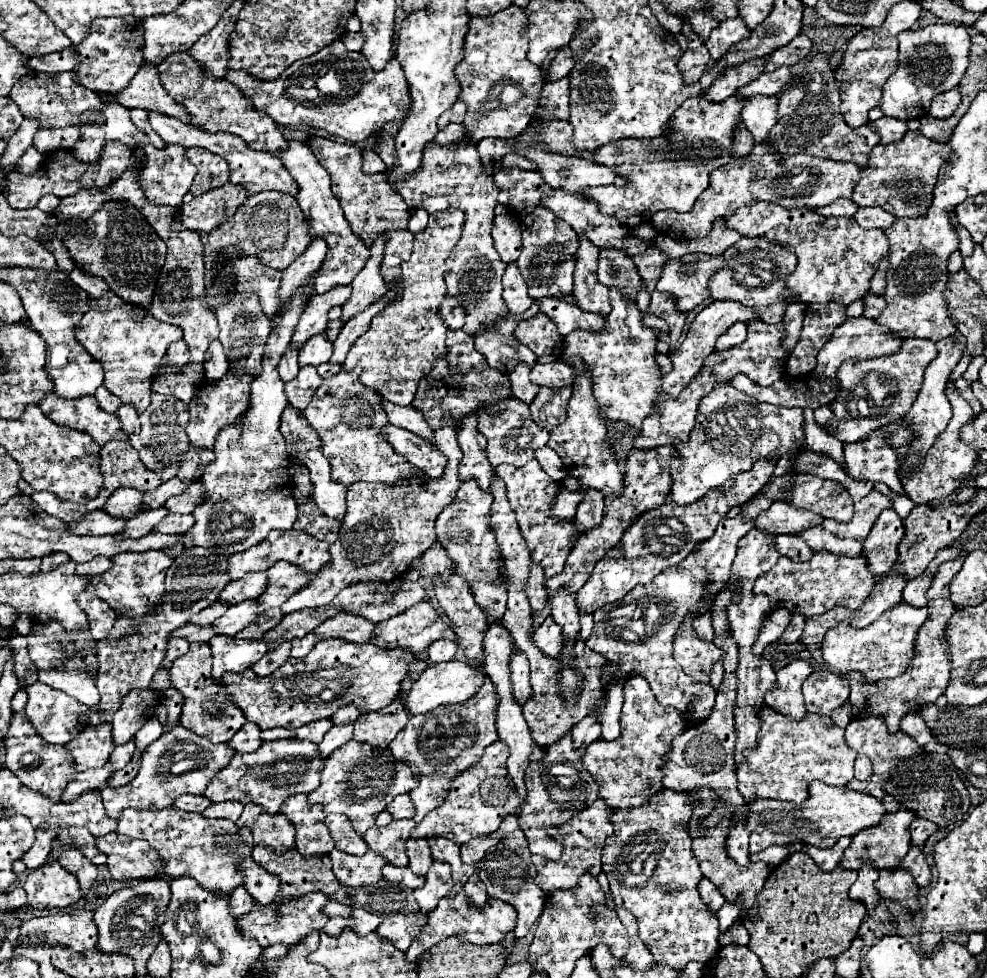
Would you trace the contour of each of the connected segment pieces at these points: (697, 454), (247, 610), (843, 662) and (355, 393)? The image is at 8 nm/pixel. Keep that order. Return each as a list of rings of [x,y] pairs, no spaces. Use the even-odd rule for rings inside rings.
[[[730,384],[714,388],[702,398],[698,406],[696,426],[690,432],[686,444],[676,444],[680,458],[672,464],[672,492],[670,498],[676,504],[692,504],[706,496],[710,490],[722,488],[740,472],[748,472],[758,456],[768,456],[772,450],[786,454],[796,444],[804,442],[802,410],[782,408],[762,402],[750,402],[750,398]]]
[[[244,600],[242,604],[234,604],[228,608],[224,616],[214,620],[212,628],[218,636],[236,636],[242,628],[246,628],[260,614],[258,600]]]
[[[900,602],[894,608],[886,610],[868,628],[856,630],[856,628],[846,628],[846,624],[842,624],[842,628],[834,628],[834,632],[826,634],[824,644],[822,644],[824,660],[832,668],[840,670],[842,674],[858,670],[870,682],[900,676],[902,672],[906,672],[906,664],[910,664],[910,656],[914,654],[914,640],[916,640],[918,628],[926,620],[926,616],[928,616],[926,606],[916,608],[916,606]]]
[[[342,368],[336,376],[326,378],[312,396],[308,408],[302,412],[322,438],[324,456],[334,468],[332,480],[346,486],[358,480],[396,486],[422,476],[424,472],[420,468],[414,468],[406,456],[396,454],[390,442],[380,436],[382,426],[388,424],[388,416],[382,408],[380,394],[362,384],[360,372],[362,368],[352,368],[350,372]]]

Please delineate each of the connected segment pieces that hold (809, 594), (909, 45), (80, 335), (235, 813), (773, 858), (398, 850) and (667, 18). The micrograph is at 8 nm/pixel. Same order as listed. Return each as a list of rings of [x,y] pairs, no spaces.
[[[816,552],[814,560],[802,564],[792,562],[786,556],[780,556],[774,568],[754,582],[752,592],[770,596],[774,608],[786,608],[790,614],[804,614],[808,618],[836,606],[858,610],[866,600],[866,596],[872,592],[872,588],[874,588],[874,574],[866,568],[866,560],[862,560],[862,556],[848,558],[848,556],[830,556],[830,552]]]
[[[932,24],[918,30],[906,30],[898,34],[898,68],[886,80],[880,108],[886,116],[900,120],[922,118],[930,110],[934,96],[958,86],[968,68],[970,36],[966,26]]]
[[[112,290],[100,298],[90,298],[90,310],[74,324],[76,340],[104,368],[104,388],[118,396],[124,404],[132,404],[138,414],[150,406],[152,378],[166,354],[170,342],[182,338],[182,330],[174,324],[158,322],[148,310],[124,302]]]
[[[226,802],[226,804],[210,804],[202,816],[204,818],[226,818],[226,820],[232,820],[236,822],[238,816],[242,814],[242,804],[234,804],[234,802]]]
[[[770,846],[758,854],[750,854],[752,862],[768,862],[770,866],[778,866],[780,862],[784,862],[788,858],[788,848],[786,846]]]
[[[392,820],[392,824],[378,828],[372,826],[362,838],[372,852],[386,858],[394,866],[408,866],[406,856],[406,838],[410,838],[410,830],[416,826],[414,820]]]
[[[654,10],[654,16],[662,24],[662,28],[666,28],[670,34],[680,34],[682,32],[682,18],[680,16],[668,14],[666,10]]]

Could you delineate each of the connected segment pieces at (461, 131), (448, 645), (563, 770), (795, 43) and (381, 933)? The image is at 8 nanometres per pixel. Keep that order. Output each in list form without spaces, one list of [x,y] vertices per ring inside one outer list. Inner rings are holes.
[[[448,124],[444,126],[434,140],[438,140],[438,144],[452,144],[452,142],[464,142],[466,136],[466,128],[462,124]]]
[[[436,640],[436,642],[430,644],[427,649],[427,664],[432,665],[454,660],[456,648],[458,648],[458,646],[456,646],[456,642],[452,642],[452,640]],[[446,652],[448,652],[448,654],[446,654]]]
[[[564,736],[558,744],[546,750],[548,750],[546,756],[540,762],[530,764],[526,770],[528,798],[526,804],[522,806],[522,814],[518,816],[518,822],[526,834],[530,852],[540,856],[550,856],[554,860],[554,856],[560,856],[560,848],[550,846],[550,842],[546,840],[544,834],[546,824],[560,824],[562,820],[566,822],[570,816],[576,816],[584,808],[592,806],[594,800],[598,798],[598,784],[594,784],[594,778],[580,766],[584,750],[574,750],[570,736]]]
[[[800,34],[800,36],[796,36],[792,42],[788,42],[786,46],[774,50],[772,58],[768,60],[766,70],[770,72],[770,70],[776,70],[776,68],[780,68],[780,66],[794,66],[794,64],[802,62],[802,60],[810,54],[810,50],[812,50],[810,38],[804,36],[804,34]]]
[[[408,914],[408,916],[384,916],[382,924],[378,926],[376,934],[384,942],[392,942],[398,950],[406,952],[412,944],[412,940],[418,936],[422,926],[426,924],[426,916],[418,914]]]

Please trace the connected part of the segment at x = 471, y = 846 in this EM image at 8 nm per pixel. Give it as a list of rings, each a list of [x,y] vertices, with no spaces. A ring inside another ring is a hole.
[[[478,836],[478,838],[474,838],[474,840],[470,840],[470,842],[466,842],[466,846],[462,846],[462,860],[466,862],[466,864],[476,864],[476,862],[480,862],[482,858],[484,858],[484,854],[494,846],[494,844],[498,844],[500,840],[496,838],[496,836]]]

